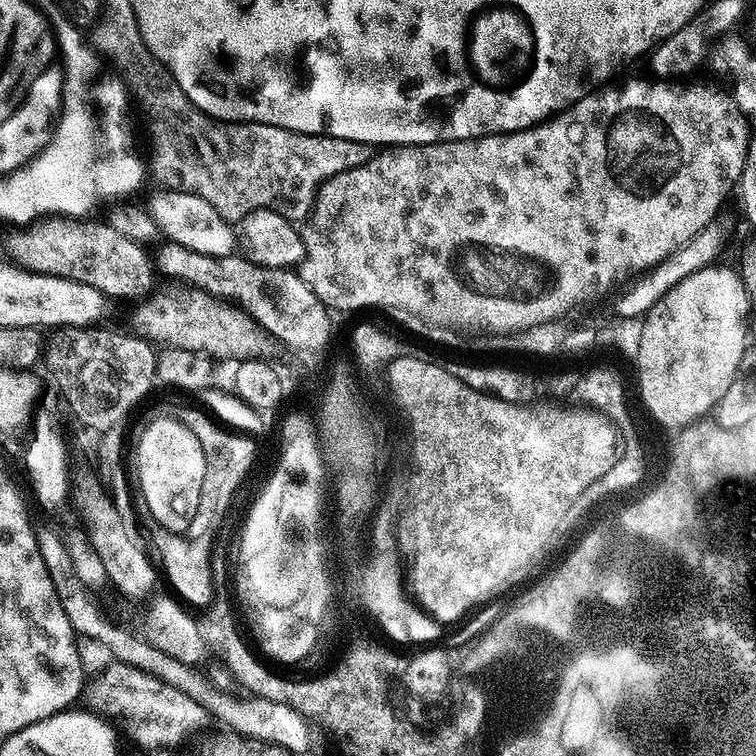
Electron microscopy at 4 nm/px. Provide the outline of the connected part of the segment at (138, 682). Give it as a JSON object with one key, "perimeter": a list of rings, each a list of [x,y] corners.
{"perimeter":[[[108,662],[93,680],[91,677],[82,700],[88,703],[87,711],[111,722],[140,748],[168,748],[210,720],[206,709],[174,686],[160,681],[154,674],[117,662]]]}

